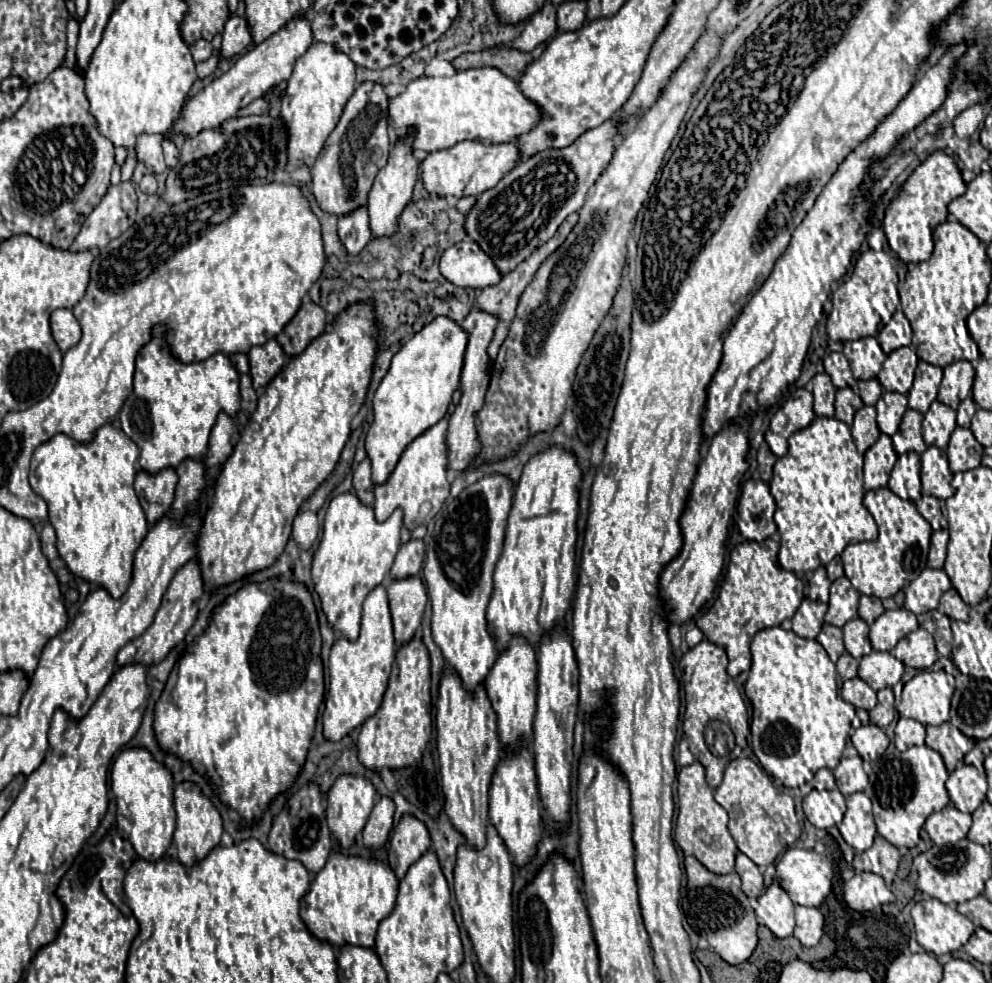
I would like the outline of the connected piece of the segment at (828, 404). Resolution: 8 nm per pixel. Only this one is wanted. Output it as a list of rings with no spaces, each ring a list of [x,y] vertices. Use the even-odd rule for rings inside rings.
[[[816,374],[812,378],[814,384],[814,412],[816,416],[834,416],[834,396],[836,396],[836,388],[830,382],[828,374]]]

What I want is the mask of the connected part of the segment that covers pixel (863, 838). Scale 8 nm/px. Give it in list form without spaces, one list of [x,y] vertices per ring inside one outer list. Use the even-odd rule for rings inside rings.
[[[856,792],[846,798],[846,814],[838,824],[844,840],[858,852],[864,852],[872,846],[876,836],[876,824],[872,818],[872,802],[864,792]]]

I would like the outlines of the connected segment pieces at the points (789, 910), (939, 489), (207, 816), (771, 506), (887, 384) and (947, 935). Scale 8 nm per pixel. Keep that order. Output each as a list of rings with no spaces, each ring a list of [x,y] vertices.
[[[772,882],[760,898],[755,909],[760,926],[768,926],[778,938],[788,938],[794,932],[794,904],[790,896],[780,888],[778,882]]]
[[[928,446],[928,450],[920,456],[922,462],[922,494],[936,496],[940,500],[946,500],[954,494],[954,488],[950,486],[952,482],[952,472],[948,468],[948,458],[946,450]]]
[[[182,782],[174,790],[174,808],[176,808],[176,832],[174,832],[174,844],[178,850],[176,860],[180,864],[196,864],[196,860],[204,860],[212,848],[220,842],[222,836],[222,818],[216,810],[216,806],[200,794],[196,784]]]
[[[748,480],[742,486],[738,502],[738,528],[746,540],[760,542],[776,534],[774,522],[776,502],[770,488],[762,480]]]
[[[898,348],[886,356],[878,380],[886,391],[908,394],[912,388],[918,356],[912,348]]]
[[[936,898],[916,902],[912,920],[918,944],[936,956],[960,950],[974,932],[974,924],[964,914]]]

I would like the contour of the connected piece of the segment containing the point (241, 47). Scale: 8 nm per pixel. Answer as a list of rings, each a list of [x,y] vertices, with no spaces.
[[[232,16],[226,22],[224,34],[222,34],[222,48],[220,48],[220,58],[232,58],[240,52],[244,52],[252,44],[252,36],[248,32],[248,24],[244,18]]]

